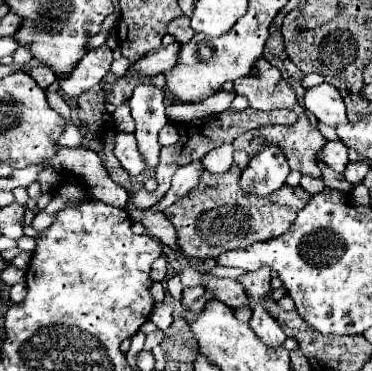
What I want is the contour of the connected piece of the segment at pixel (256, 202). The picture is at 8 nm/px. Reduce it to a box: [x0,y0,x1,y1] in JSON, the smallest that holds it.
[163,164,311,258]

